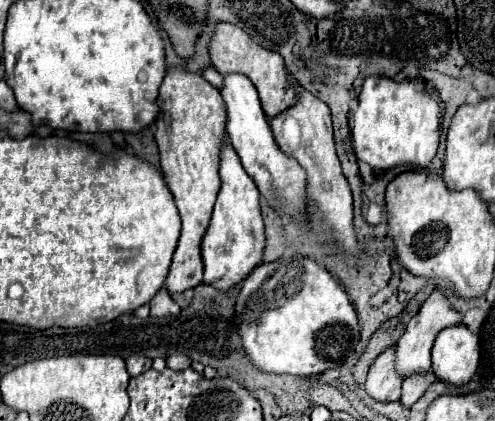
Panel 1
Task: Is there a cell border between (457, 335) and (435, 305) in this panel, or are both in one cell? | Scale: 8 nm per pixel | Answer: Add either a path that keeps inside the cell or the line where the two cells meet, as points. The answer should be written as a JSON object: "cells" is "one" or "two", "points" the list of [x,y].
{"cells":"two","points":[[431,369],[431,351],[436,341],[436,336],[444,328],[448,328],[448,326],[463,323]]}

